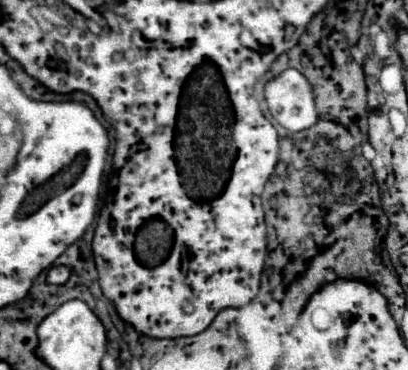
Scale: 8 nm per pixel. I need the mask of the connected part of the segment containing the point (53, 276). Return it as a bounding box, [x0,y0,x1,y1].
[47,267,71,285]

